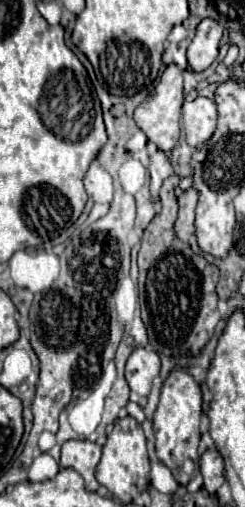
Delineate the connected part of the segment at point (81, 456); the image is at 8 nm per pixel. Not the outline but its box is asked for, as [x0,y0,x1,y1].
[59,439,101,491]

